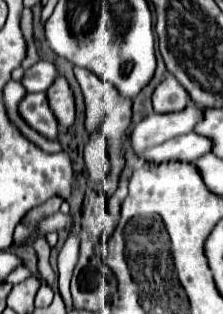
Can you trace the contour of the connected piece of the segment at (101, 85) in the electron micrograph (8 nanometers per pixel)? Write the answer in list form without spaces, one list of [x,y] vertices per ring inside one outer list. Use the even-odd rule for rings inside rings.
[[[73,68],[73,72],[75,72],[75,78],[77,78],[77,82],[79,82],[79,86],[81,86],[81,92],[83,92],[83,98],[85,98],[85,126],[87,126],[87,132],[91,134],[91,132],[95,132],[97,130],[97,126],[101,126],[101,130],[105,132],[105,136],[107,136],[107,142],[109,142],[109,158],[111,158],[111,174],[109,174],[109,178],[105,180],[105,186],[103,186],[103,191],[107,192],[109,196],[115,192],[115,188],[117,188],[117,182],[119,182],[119,172],[121,172],[121,168],[123,168],[123,156],[121,156],[121,142],[123,142],[123,138],[125,138],[125,130],[127,130],[127,126],[129,126],[129,122],[131,122],[131,102],[127,100],[125,102],[125,98],[121,98],[119,96],[119,92],[109,84],[109,82],[103,82],[103,80],[99,80],[93,72],[89,72],[89,70],[85,70],[85,68]]]

